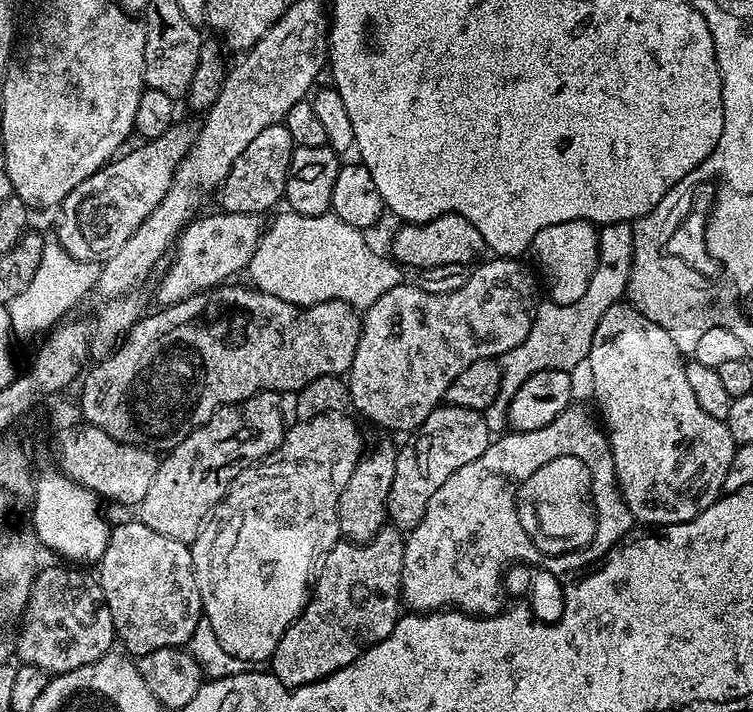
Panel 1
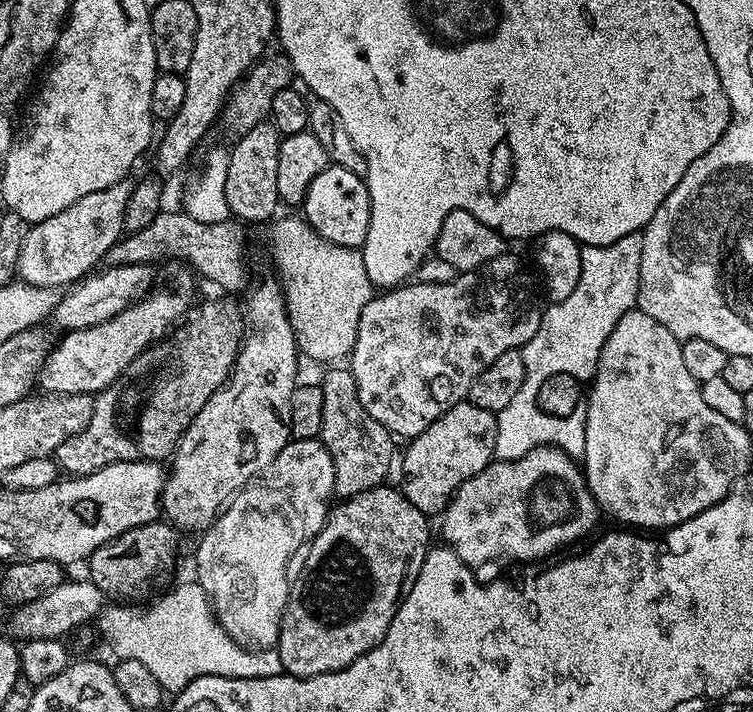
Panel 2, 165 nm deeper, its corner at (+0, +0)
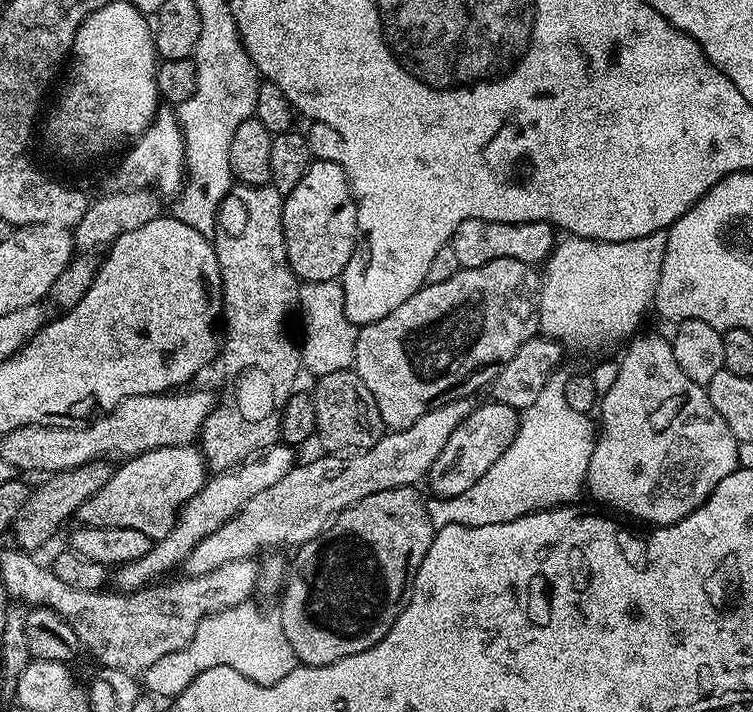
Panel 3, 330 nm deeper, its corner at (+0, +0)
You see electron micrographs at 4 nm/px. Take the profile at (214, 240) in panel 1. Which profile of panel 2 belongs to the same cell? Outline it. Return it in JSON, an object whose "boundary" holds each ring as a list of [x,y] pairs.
{"boundary":[[[148,264],[122,265],[120,268],[102,271],[101,276],[96,276],[97,274],[85,276],[83,280],[76,281],[61,295],[56,308],[51,312],[51,322],[56,323],[64,332],[73,332],[114,318],[137,300],[143,300],[149,295],[153,287],[151,270]]]}

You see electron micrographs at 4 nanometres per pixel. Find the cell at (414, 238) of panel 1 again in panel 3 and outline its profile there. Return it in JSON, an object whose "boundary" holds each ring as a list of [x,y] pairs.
{"boundary":[[[467,220],[453,230],[450,243],[461,268],[477,268],[498,258],[514,258],[533,266],[543,265],[551,256],[557,240],[558,236],[552,225],[544,222],[507,224],[489,220]]]}

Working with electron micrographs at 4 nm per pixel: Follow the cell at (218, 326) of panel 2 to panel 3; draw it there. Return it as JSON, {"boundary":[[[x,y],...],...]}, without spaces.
{"boundary":[[[92,460],[89,464],[83,464],[81,468],[71,468],[65,472],[53,472],[47,477],[45,484],[33,487],[26,498],[26,506],[18,510],[18,518],[14,518],[10,529],[10,536],[13,536],[15,547],[29,553],[39,553],[39,548],[59,530],[60,524],[75,517],[76,511],[106,482],[110,482],[114,468],[109,461]]]}

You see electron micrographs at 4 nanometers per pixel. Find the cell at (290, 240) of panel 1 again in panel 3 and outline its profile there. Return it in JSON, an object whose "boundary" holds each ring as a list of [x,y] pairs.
{"boundary":[[[336,280],[322,282],[305,281],[300,287],[300,319],[304,328],[304,342],[301,341],[301,359],[316,376],[351,369],[356,359],[357,327],[349,322],[345,314],[343,285]]]}

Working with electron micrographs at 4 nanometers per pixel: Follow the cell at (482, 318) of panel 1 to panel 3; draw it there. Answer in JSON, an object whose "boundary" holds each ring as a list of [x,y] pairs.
{"boundary":[[[498,258],[486,266],[461,268],[458,274],[454,274],[454,278],[450,278],[446,282],[425,284],[423,288],[410,294],[410,298],[406,298],[406,302],[402,302],[402,306],[398,306],[398,310],[390,310],[390,314],[386,314],[386,318],[378,318],[374,322],[363,325],[356,334],[354,371],[360,375],[362,382],[366,382],[366,390],[370,390],[370,394],[374,394],[374,402],[378,402],[378,414],[382,414],[385,429],[408,428],[415,420],[422,418],[422,414],[426,414],[440,404],[471,397],[473,395],[471,392],[476,392],[479,388],[487,389],[501,366],[510,362],[510,358],[514,358],[514,354],[518,354],[522,342],[526,342],[531,336],[540,332],[540,277],[541,273],[533,265],[518,262],[514,258]]]}

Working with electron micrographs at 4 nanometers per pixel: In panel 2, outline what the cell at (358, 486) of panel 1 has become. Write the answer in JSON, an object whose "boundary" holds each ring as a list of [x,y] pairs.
{"boundary":[[[329,367],[324,380],[319,381],[322,390],[322,430],[318,439],[330,450],[330,458],[334,462],[336,475],[335,495],[340,498],[357,496],[371,488],[381,487],[384,480],[392,472],[392,459],[397,459],[397,441],[392,433],[382,426],[382,422],[374,422],[370,414],[366,414],[366,406],[358,398],[358,382],[354,382],[351,367]]]}

